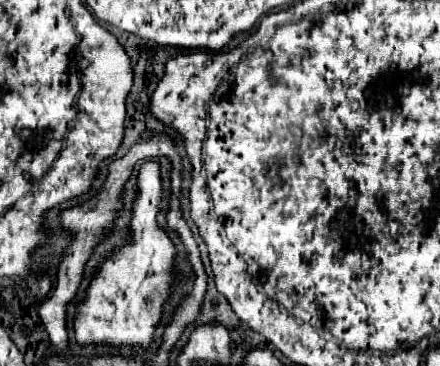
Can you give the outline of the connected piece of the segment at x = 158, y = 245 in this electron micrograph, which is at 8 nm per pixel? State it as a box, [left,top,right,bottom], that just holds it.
[74,160,174,347]

